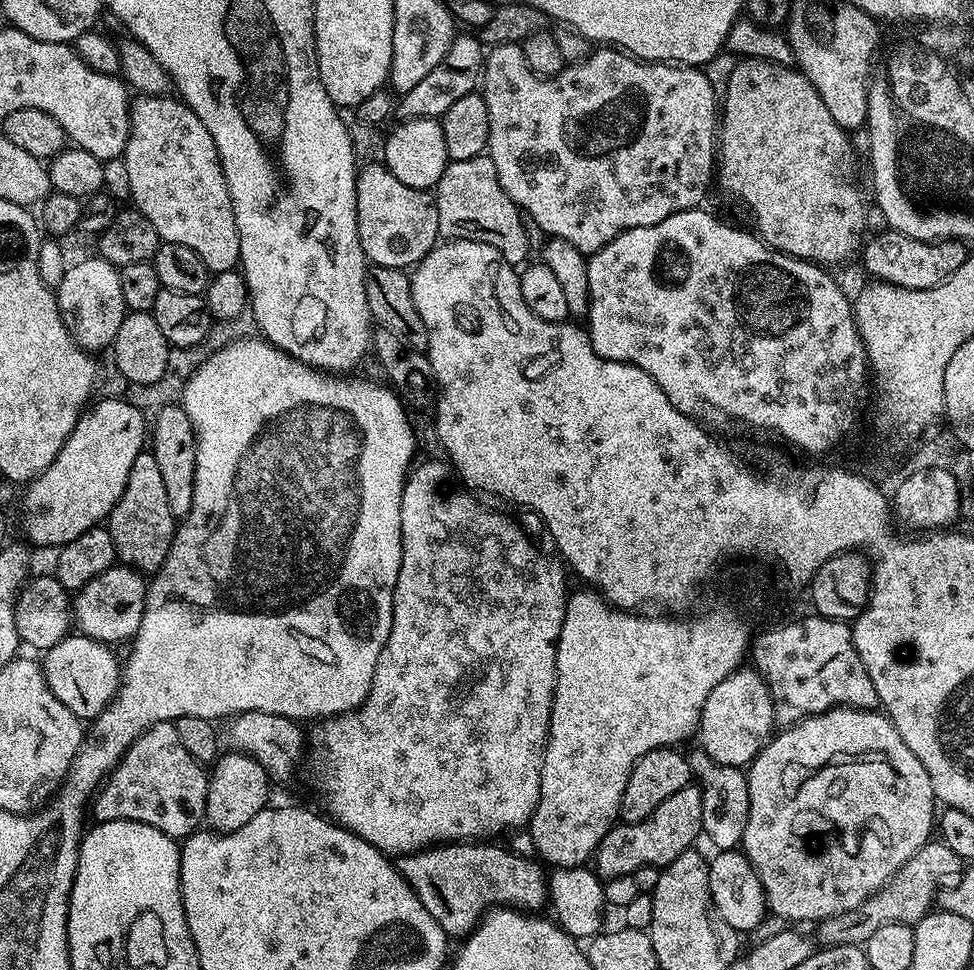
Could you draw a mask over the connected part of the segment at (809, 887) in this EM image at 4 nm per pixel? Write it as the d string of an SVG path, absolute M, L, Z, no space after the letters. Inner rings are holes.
M831 708L816 717L820 720L820 764L816 766L796 766L794 752L798 750L798 738L802 730L810 730L810 722L797 720L783 730L777 731L764 745L764 749L752 759L746 769L749 786L749 817L746 818L745 832L742 841L742 851L752 864L752 869L758 874L762 882L764 897L768 903L768 912L771 915L781 916L784 920L813 920L819 922L846 914L846 910L854 910L862 906L862 902L869 900L879 888L896 871L908 861L924 844L929 843L934 836L934 825L938 820L938 801L934 794L934 786L930 786L930 774L926 774L926 766L914 758L914 750L902 742L902 734L892 725L892 719L883 711L870 708Z

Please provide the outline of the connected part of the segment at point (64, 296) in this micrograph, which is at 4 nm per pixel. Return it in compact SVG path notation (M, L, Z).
M99 258L80 260L73 268L72 265L65 267L62 282L54 291L64 315L64 325L75 338L76 345L89 354L96 354L99 348L107 349L126 315L117 265Z

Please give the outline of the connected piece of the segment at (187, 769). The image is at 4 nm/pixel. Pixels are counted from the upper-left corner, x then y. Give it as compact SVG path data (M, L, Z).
M175 723L155 724L144 731L133 744L126 749L122 759L116 764L116 767L108 773L102 787L97 791L94 799L90 804L91 815L96 815L97 821L102 820L133 820L134 822L146 822L146 826L154 826L158 830L162 830L162 834L173 838L187 838L201 827L204 820L204 807L206 806L206 794L208 793L208 777L209 773L197 762L190 750L186 750L186 746L182 746L182 741L178 739L178 730Z

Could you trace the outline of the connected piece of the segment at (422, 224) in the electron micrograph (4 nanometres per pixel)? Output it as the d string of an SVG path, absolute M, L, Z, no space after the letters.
M376 162L376 164L368 164L359 169L356 178L356 217L358 218L358 238L362 242L362 250L364 251L364 258L372 266L390 266L391 268L402 268L405 270L411 269L413 266L419 264L422 258L426 258L428 251L436 247L438 241L441 239L440 231L438 230L438 206L436 205L435 195L431 191L423 188L415 188L414 186L406 186L402 182L398 182L398 178L394 178L394 174L390 174L383 163Z

